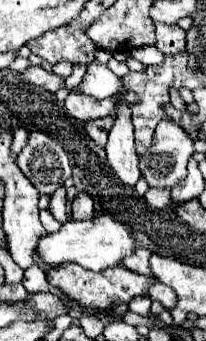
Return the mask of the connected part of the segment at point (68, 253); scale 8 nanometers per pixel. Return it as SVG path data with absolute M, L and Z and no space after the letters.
M95 216L91 220L69 220L61 226L59 232L55 234L45 234L39 238L35 254L39 256L41 264L47 268L55 268L59 264L67 262L77 262L83 268L89 268L93 272L101 272L107 266L117 266L121 258L133 254L133 238L127 232L123 224L113 220L111 216Z

